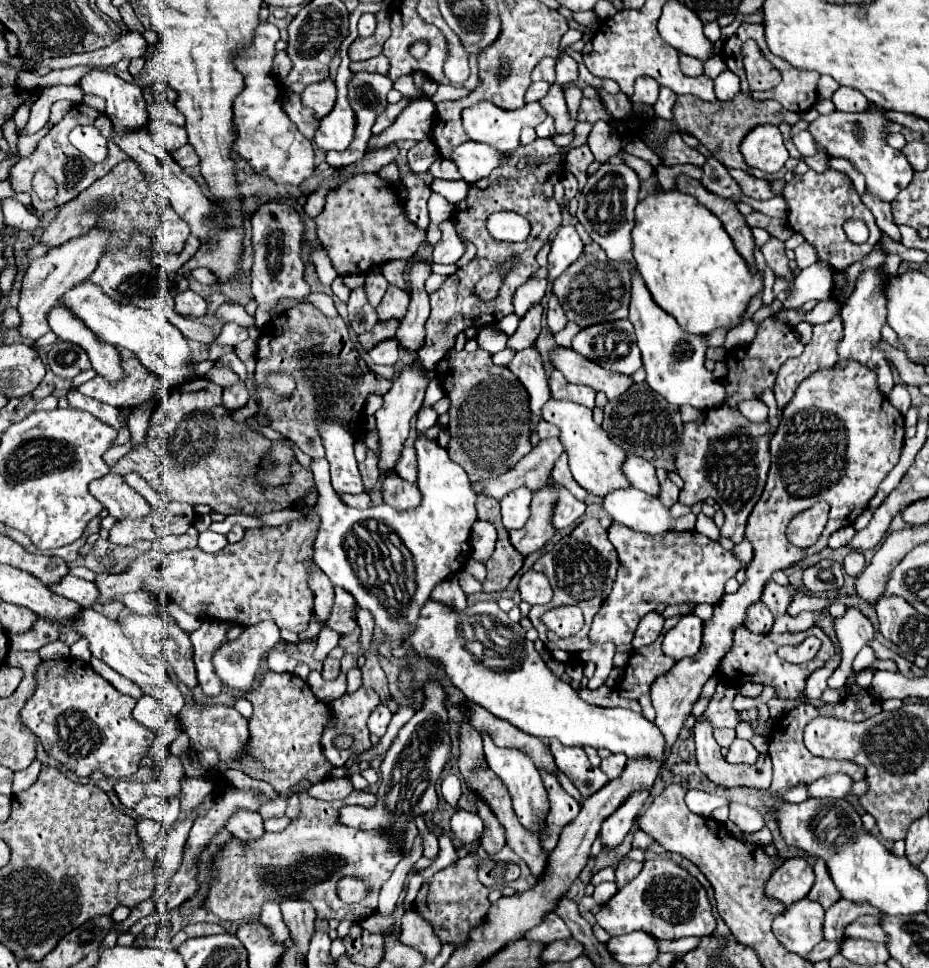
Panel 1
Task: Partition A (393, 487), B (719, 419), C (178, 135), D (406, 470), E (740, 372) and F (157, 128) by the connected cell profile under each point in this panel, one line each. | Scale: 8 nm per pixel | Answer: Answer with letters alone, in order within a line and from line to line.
A
B
C F
D
E

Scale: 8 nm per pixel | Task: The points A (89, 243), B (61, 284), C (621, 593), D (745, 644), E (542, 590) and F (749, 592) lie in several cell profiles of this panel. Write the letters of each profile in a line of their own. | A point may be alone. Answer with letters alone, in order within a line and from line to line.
A B
C
D
E
F

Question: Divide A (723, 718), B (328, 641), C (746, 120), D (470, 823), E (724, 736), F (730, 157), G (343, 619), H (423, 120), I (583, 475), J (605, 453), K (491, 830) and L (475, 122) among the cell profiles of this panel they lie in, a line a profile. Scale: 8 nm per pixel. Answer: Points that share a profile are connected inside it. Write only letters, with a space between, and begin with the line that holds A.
A
B
C F
D
E
G
H
I J
K
L

